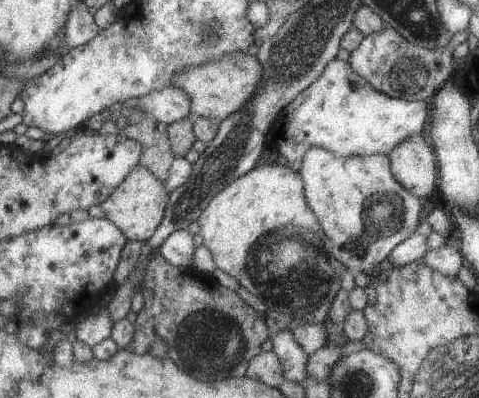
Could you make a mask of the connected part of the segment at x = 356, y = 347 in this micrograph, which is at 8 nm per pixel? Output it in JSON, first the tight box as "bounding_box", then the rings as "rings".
{"bounding_box":[305,341,364,381],"rings":[[[361,341],[346,342],[341,346],[324,345],[310,354],[305,367],[307,377],[315,380],[328,381],[331,369],[339,361],[340,355],[348,355],[364,349]]]}

